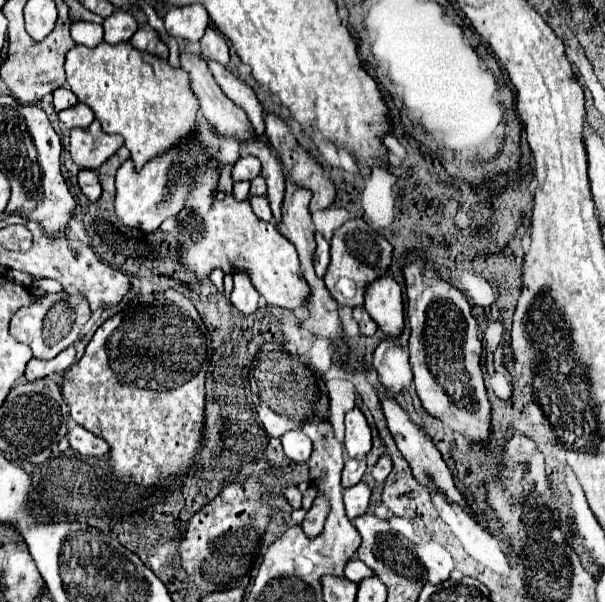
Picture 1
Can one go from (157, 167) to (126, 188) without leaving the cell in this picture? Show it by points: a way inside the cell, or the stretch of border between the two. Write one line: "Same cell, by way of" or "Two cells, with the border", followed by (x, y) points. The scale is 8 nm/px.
Same cell, by way of (144, 181)

